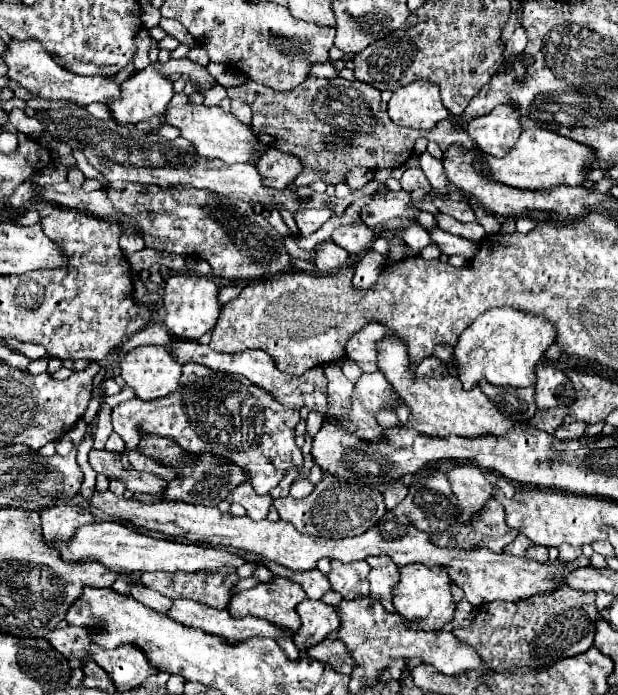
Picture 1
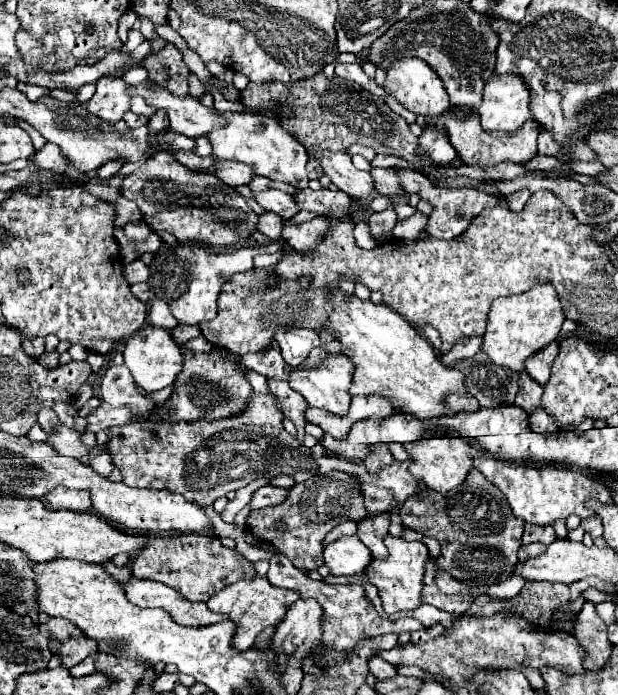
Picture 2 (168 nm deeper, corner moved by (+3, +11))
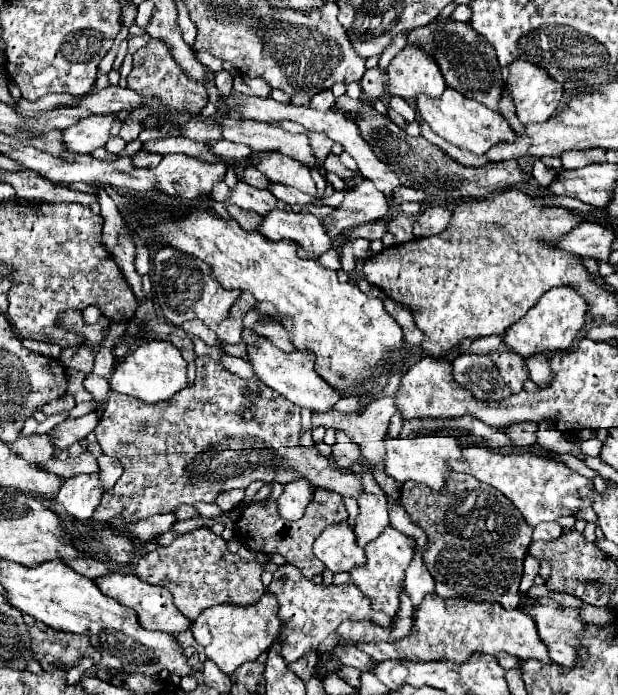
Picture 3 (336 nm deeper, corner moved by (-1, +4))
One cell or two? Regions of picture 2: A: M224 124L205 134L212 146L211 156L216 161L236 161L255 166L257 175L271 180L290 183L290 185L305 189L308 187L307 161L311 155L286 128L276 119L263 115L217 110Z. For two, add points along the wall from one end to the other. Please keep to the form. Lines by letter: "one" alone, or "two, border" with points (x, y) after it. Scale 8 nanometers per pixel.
A: one

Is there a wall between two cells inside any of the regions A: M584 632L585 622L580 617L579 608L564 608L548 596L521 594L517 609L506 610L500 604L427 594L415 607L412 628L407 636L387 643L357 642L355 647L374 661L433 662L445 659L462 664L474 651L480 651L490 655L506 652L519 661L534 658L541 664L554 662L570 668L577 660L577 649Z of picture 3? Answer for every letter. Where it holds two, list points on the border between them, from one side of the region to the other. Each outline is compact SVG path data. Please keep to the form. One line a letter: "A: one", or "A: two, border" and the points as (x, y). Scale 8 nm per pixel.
A: two, border (516, 609), (524, 611), (532, 618), (551, 661)

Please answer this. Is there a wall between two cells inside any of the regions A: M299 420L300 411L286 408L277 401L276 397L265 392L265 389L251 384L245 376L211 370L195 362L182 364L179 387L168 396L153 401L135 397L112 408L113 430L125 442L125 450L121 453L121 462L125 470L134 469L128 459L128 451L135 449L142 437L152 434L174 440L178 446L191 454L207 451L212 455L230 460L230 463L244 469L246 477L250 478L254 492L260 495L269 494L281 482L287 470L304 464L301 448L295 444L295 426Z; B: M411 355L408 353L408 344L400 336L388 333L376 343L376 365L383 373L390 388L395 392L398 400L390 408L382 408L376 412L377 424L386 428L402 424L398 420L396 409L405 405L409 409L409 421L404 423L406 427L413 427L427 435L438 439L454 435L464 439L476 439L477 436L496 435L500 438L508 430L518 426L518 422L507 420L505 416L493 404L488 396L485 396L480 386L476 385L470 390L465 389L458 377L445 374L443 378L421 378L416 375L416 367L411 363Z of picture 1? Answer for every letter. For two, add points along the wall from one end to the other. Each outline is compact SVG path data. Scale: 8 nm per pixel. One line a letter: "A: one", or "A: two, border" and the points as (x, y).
A: one
B: one

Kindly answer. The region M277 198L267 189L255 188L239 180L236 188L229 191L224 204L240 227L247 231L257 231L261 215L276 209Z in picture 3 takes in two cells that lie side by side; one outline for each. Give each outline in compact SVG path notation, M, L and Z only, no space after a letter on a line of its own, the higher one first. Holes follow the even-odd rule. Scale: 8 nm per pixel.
M239 180L236 188L229 191L224 204L226 207L236 205L242 210L251 211L263 215L276 209L277 198L267 189L255 188Z
M236 205L228 206L227 209L235 222L244 230L257 231L258 225L261 223L261 215L242 210L242 208Z

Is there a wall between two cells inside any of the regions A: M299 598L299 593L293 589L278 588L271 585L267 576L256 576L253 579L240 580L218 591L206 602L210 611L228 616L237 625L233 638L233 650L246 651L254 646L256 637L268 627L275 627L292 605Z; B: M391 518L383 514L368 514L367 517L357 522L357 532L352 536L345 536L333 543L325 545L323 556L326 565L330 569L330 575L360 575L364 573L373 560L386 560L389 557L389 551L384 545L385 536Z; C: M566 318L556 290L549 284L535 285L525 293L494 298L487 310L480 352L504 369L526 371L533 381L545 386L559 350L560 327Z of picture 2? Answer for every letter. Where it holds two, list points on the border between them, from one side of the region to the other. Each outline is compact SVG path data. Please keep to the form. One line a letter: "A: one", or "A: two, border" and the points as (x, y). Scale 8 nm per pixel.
A: one
B: two, border (355, 535), (369, 550), (372, 560)
C: two, border (557, 340), (552, 340), (546, 346), (539, 348), (525, 362), (525, 370)

